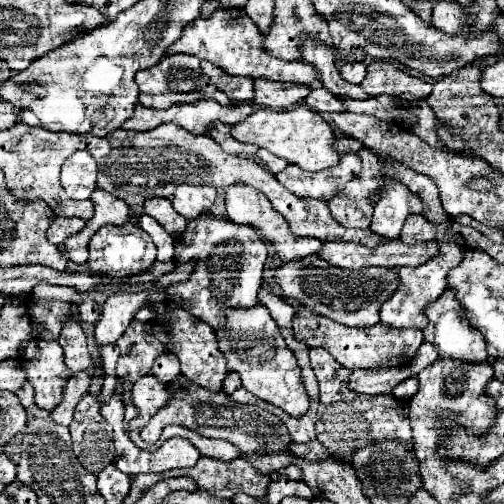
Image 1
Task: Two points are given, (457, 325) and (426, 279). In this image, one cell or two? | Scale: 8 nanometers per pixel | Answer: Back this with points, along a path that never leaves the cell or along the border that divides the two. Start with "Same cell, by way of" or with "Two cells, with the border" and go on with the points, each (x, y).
Two cells, with the border (422, 329), (428, 326), (428, 317), (423, 311), (427, 309), (427, 305), (431, 305), (432, 302), (440, 298), (446, 291), (446, 288), (449, 287)

